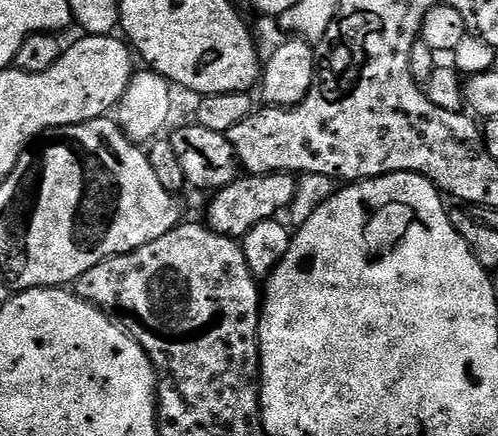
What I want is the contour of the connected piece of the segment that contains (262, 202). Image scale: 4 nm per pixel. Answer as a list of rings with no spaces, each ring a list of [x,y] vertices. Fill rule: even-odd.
[[[284,172],[282,174],[264,174],[262,176],[240,176],[230,182],[223,190],[214,191],[211,207],[207,210],[206,225],[219,234],[236,240],[246,238],[248,232],[257,228],[257,224],[269,222],[280,217],[279,213],[290,207],[295,195],[296,179]]]

